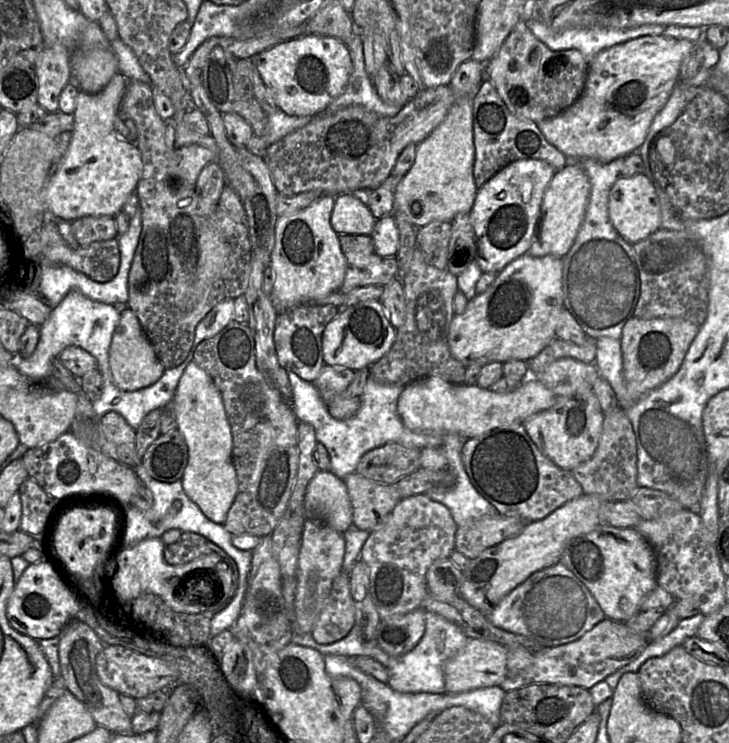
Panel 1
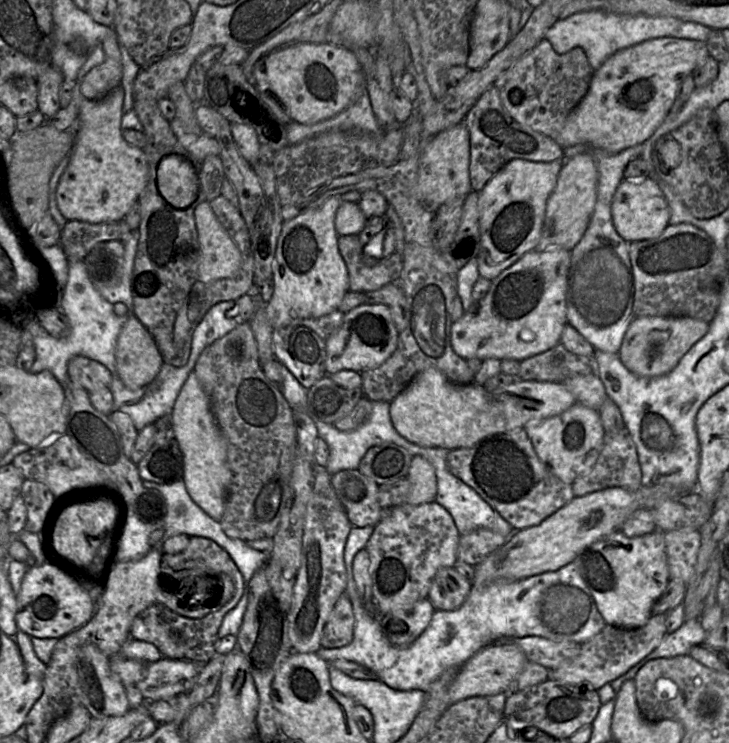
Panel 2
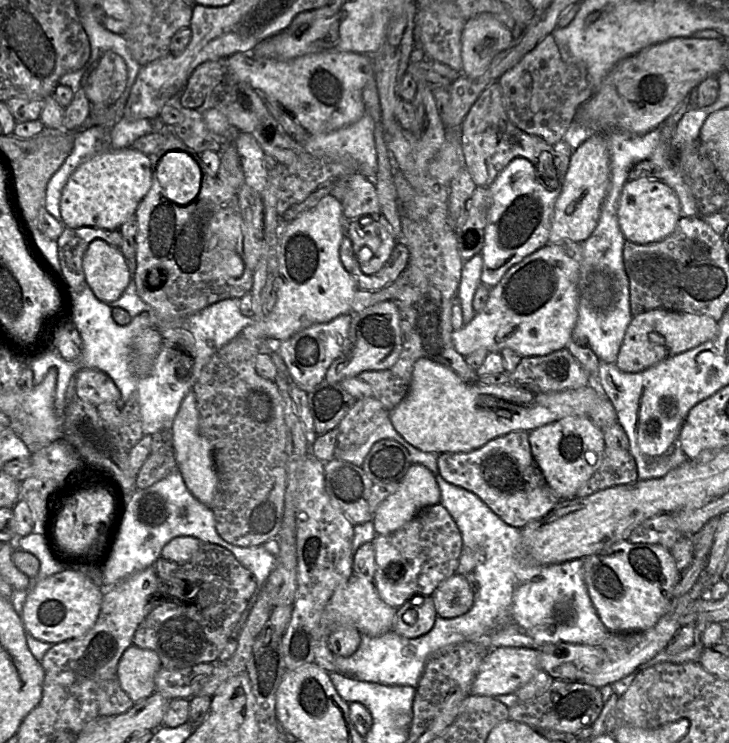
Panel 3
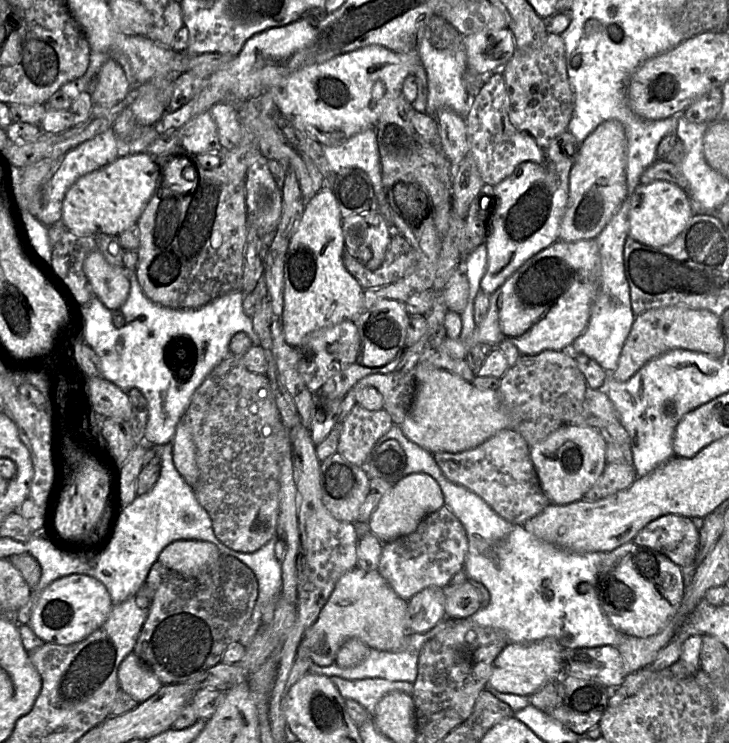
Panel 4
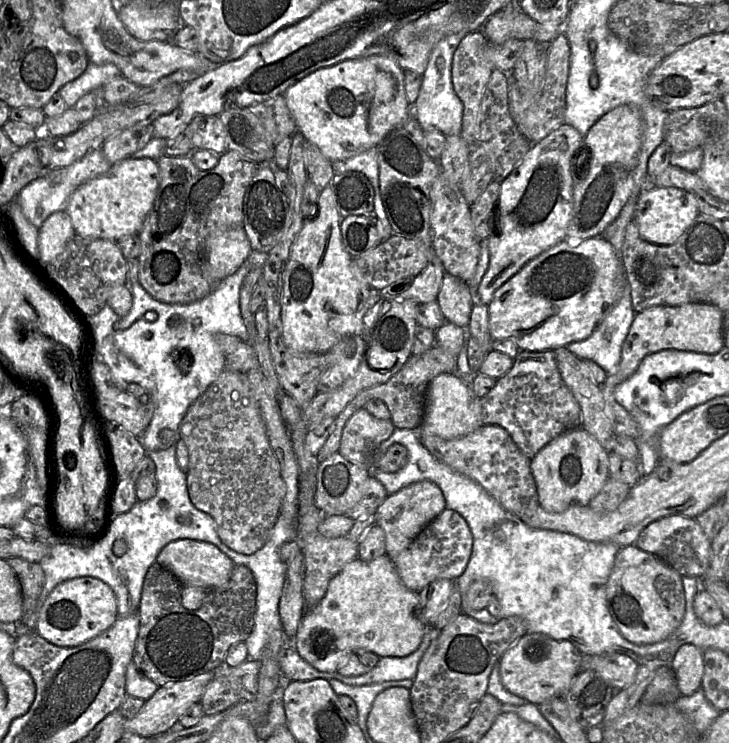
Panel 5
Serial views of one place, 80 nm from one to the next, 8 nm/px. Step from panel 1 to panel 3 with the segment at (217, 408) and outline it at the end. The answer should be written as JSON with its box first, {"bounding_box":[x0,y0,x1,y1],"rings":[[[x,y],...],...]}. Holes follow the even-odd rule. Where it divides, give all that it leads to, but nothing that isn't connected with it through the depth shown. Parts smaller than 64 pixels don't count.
{"bounding_box":[172,390,217,508],"rings":[[[193,390],[185,396],[181,403],[172,426],[172,433],[177,469],[192,495],[210,508],[210,504],[215,496],[217,473],[210,442],[199,431],[199,412]]]}

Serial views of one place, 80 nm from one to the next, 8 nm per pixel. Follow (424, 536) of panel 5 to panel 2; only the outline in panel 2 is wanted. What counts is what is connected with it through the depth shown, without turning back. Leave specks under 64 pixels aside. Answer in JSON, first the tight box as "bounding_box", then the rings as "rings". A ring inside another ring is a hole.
{"bounding_box":[366,501,460,615],"rings":[[[436,501],[420,505],[402,504],[386,511],[380,522],[375,526],[374,532],[371,538],[369,539],[368,543],[366,544],[366,550],[369,554],[371,561],[370,573],[373,584],[373,595],[376,601],[379,615],[385,615],[398,609],[408,609],[417,601],[428,598],[431,589],[431,584],[437,571],[443,567],[453,567],[456,561],[458,560],[459,542],[460,542],[460,533],[455,525],[452,516],[444,507],[442,507]]]}

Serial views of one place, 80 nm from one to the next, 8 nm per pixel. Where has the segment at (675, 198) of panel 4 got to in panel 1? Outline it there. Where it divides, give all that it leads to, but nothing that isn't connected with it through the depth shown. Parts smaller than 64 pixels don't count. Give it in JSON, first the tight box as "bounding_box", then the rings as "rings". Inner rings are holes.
{"bounding_box":[609,174,661,244],"rings":[[[644,174],[620,176],[609,194],[610,221],[619,235],[628,243],[635,244],[661,229],[661,206],[654,185]]]}

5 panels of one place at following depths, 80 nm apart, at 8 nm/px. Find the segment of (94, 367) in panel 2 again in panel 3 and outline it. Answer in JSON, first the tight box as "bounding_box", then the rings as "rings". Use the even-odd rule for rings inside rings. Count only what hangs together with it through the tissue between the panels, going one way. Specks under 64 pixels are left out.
{"bounding_box":[73,368,122,409],"rings":[[[82,368],[75,374],[73,380],[74,380],[74,395],[73,396],[78,396],[96,407],[103,403],[117,403],[117,404],[121,404],[121,409],[122,409],[121,392],[117,388],[112,378],[105,372],[94,369],[94,368]]]}

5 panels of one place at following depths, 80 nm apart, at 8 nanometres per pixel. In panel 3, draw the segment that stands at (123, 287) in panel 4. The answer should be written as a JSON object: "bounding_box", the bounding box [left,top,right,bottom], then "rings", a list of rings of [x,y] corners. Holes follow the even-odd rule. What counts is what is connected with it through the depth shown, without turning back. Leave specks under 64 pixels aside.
{"bounding_box":[83,239,130,304],"rings":[[[96,239],[89,245],[83,259],[85,279],[96,297],[111,304],[126,290],[130,273],[120,248]]]}

